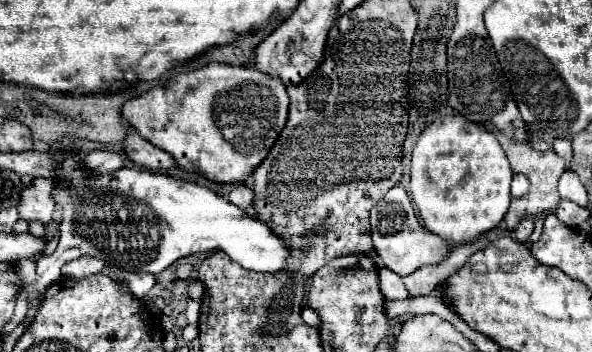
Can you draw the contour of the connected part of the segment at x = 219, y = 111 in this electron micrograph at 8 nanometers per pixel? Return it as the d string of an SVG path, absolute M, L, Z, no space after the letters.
M210 63L196 71L180 73L164 85L126 101L122 107L122 117L144 139L168 151L186 171L196 171L218 183L244 183L280 135L288 117L288 103L286 87L278 77L270 77L246 67Z

